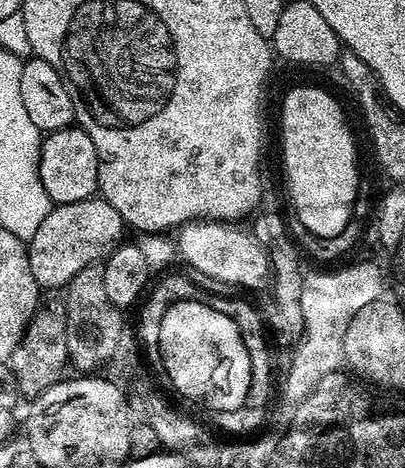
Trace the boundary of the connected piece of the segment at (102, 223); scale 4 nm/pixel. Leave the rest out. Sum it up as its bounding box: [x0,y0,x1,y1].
[27,196,126,291]

